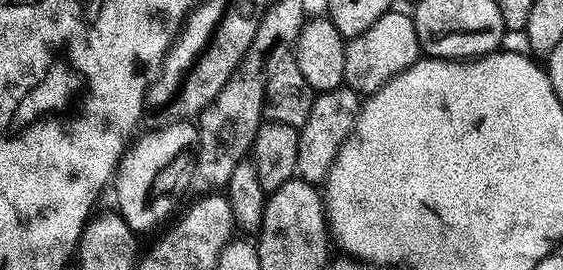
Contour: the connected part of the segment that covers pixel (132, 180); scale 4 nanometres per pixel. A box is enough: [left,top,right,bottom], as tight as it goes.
[114,121,198,235]

